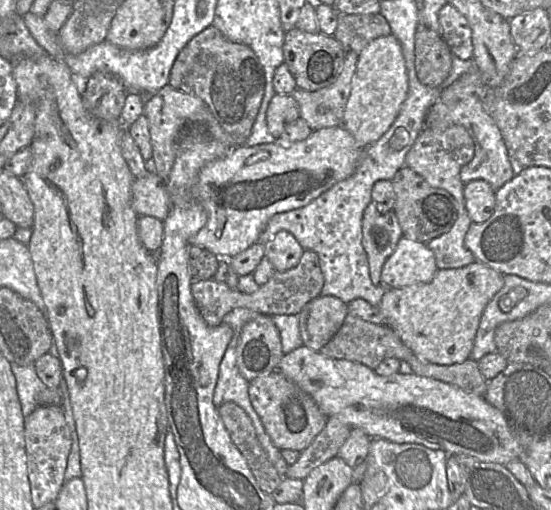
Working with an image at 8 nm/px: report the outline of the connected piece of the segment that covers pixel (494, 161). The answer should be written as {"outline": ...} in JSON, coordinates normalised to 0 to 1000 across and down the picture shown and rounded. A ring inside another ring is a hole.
{"outline":[[[871,182],[851,186],[820,204],[795,196],[780,210],[771,229],[770,251],[806,255],[822,245],[844,249],[862,280],[858,312],[835,335],[835,351],[842,361],[857,353],[878,353],[902,373],[935,345],[936,324],[924,304],[904,247],[880,214]]]}

